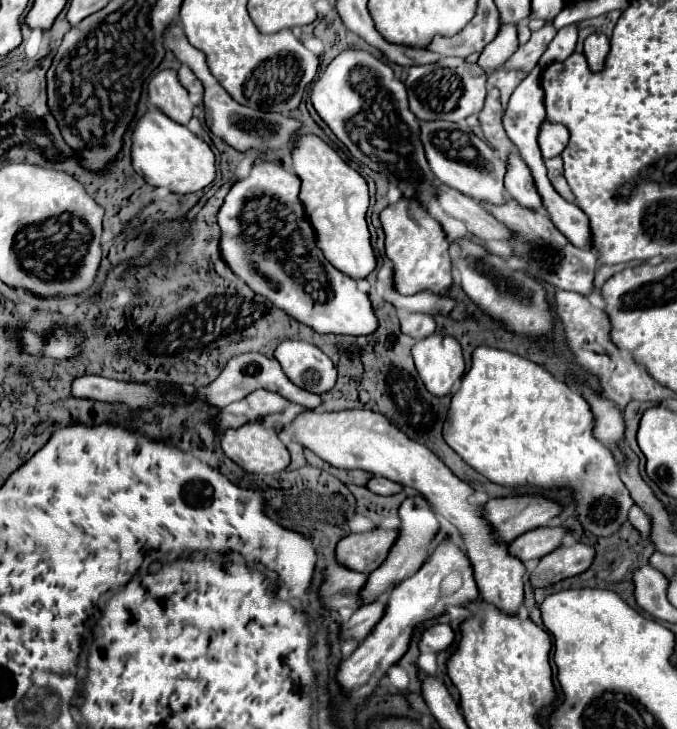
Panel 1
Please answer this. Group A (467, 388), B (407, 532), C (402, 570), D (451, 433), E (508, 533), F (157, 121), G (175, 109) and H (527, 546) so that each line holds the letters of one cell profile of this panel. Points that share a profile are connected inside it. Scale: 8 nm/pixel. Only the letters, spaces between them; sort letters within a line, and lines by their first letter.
A D
B C
E
F
G
H

